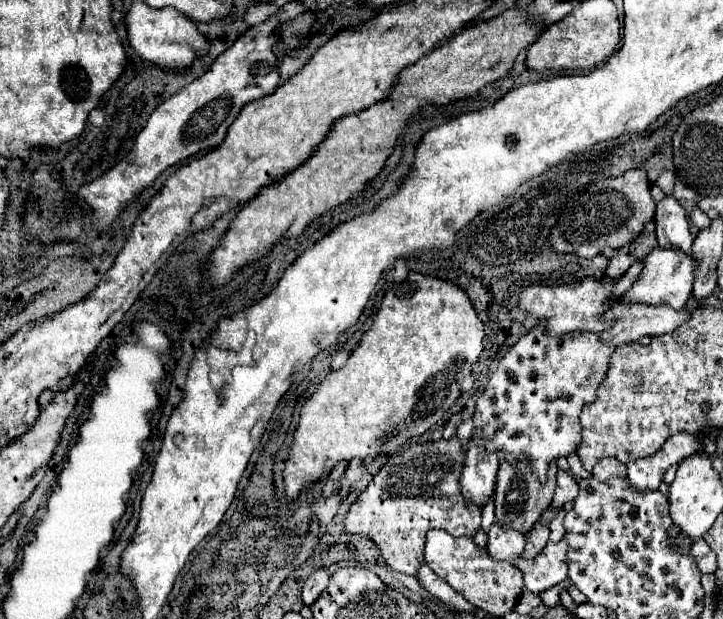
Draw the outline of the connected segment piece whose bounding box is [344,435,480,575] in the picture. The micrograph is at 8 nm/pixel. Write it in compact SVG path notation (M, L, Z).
M454 435L450 439L440 439L438 443L424 443L424 445L408 445L402 451L398 451L394 457L386 461L386 465L374 475L370 485L358 495L354 505L350 507L346 515L346 531L348 533L360 533L370 537L382 551L382 557L386 563L400 573L406 575L416 575L420 563L424 561L424 537L430 529L446 529L452 535L466 535L474 537L476 531L480 529L480 509L474 505L466 505L458 481L460 481L460 471L464 465L464 445L462 441Z

